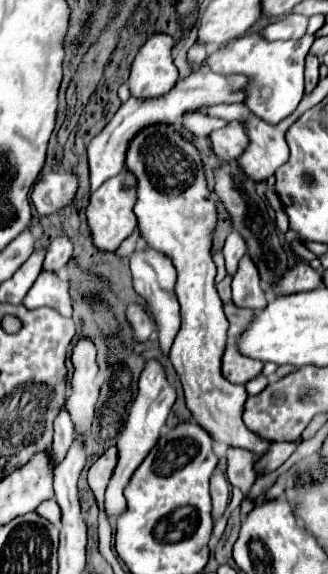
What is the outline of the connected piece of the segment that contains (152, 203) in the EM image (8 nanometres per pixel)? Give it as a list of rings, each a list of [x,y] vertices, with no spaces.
[[[152,124],[142,128],[132,138],[132,144],[128,144],[124,172],[136,178],[134,214],[140,236],[150,248],[168,254],[178,272],[174,290],[180,302],[182,328],[172,344],[170,362],[174,364],[184,386],[186,406],[196,424],[202,426],[214,440],[220,440],[226,446],[252,450],[260,456],[266,452],[270,442],[252,434],[242,422],[242,404],[248,396],[246,388],[228,382],[220,372],[228,320],[214,286],[216,266],[212,260],[212,234],[218,222],[216,202],[206,184],[198,148],[180,132],[168,128],[168,124]]]

